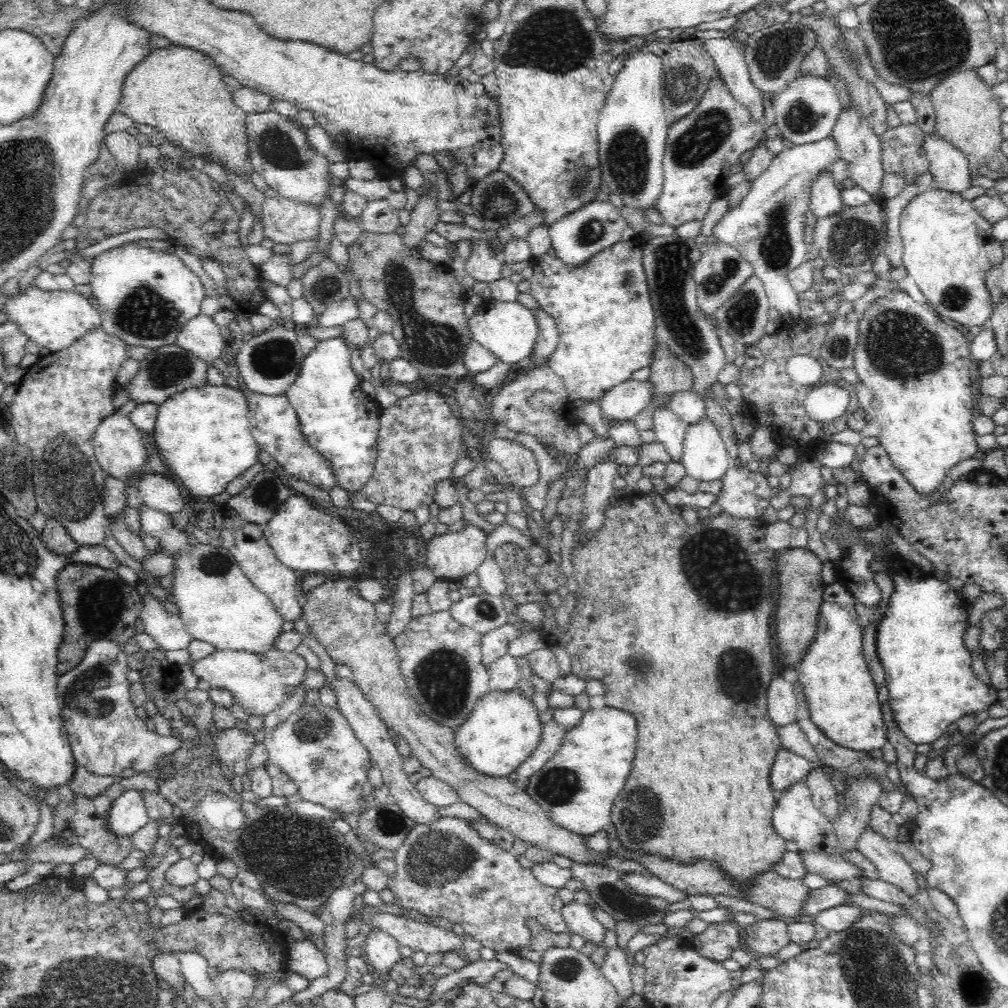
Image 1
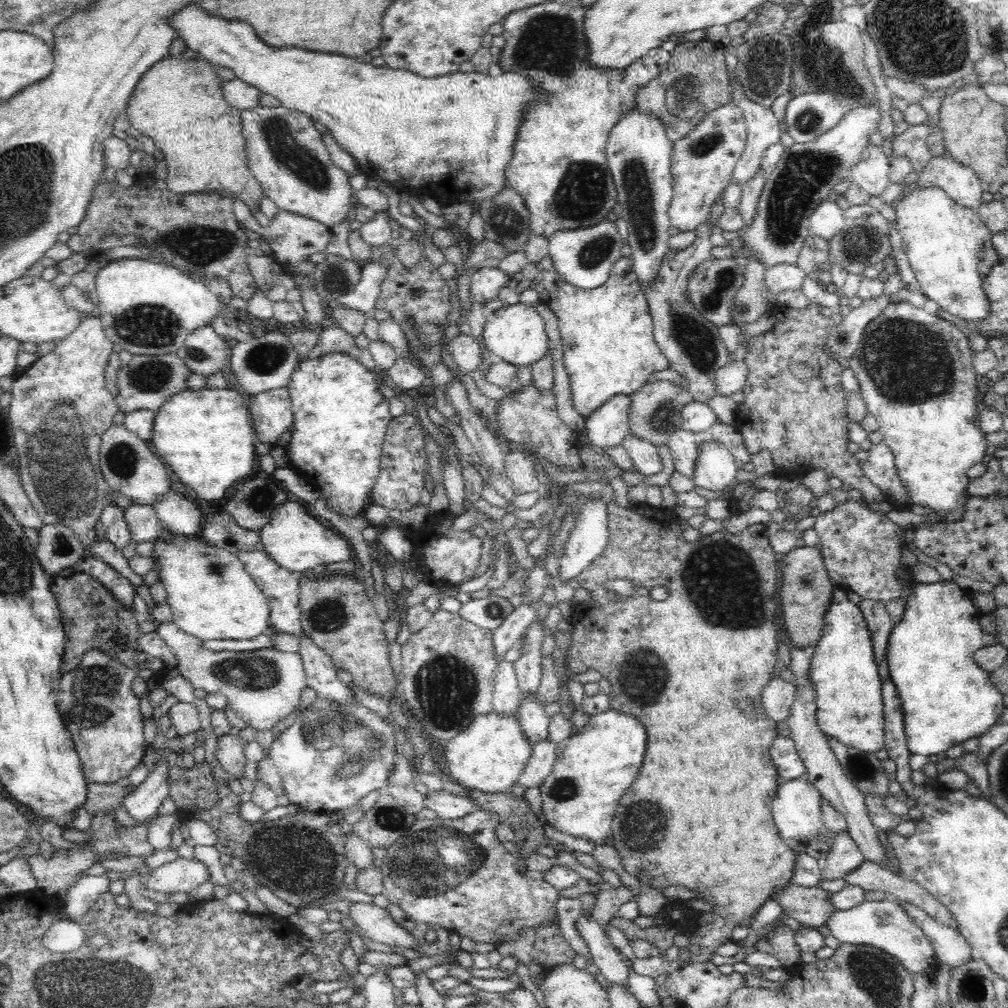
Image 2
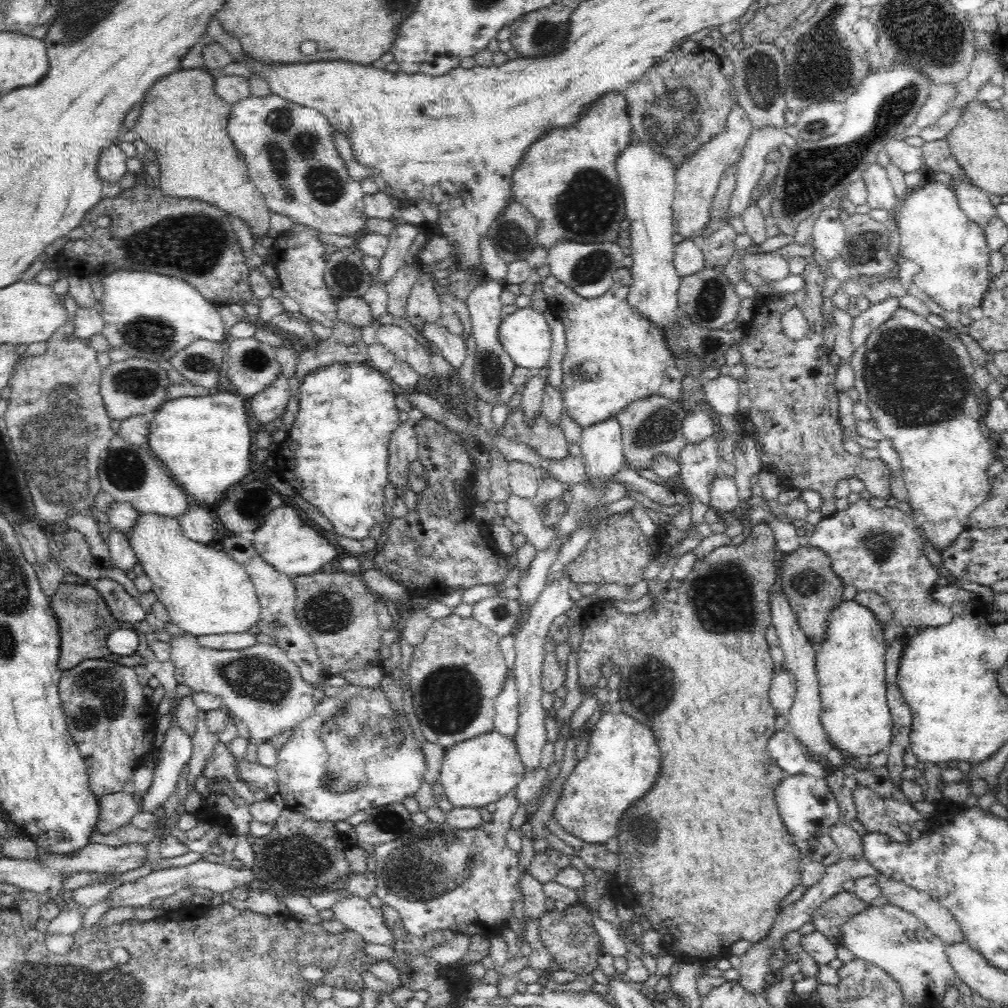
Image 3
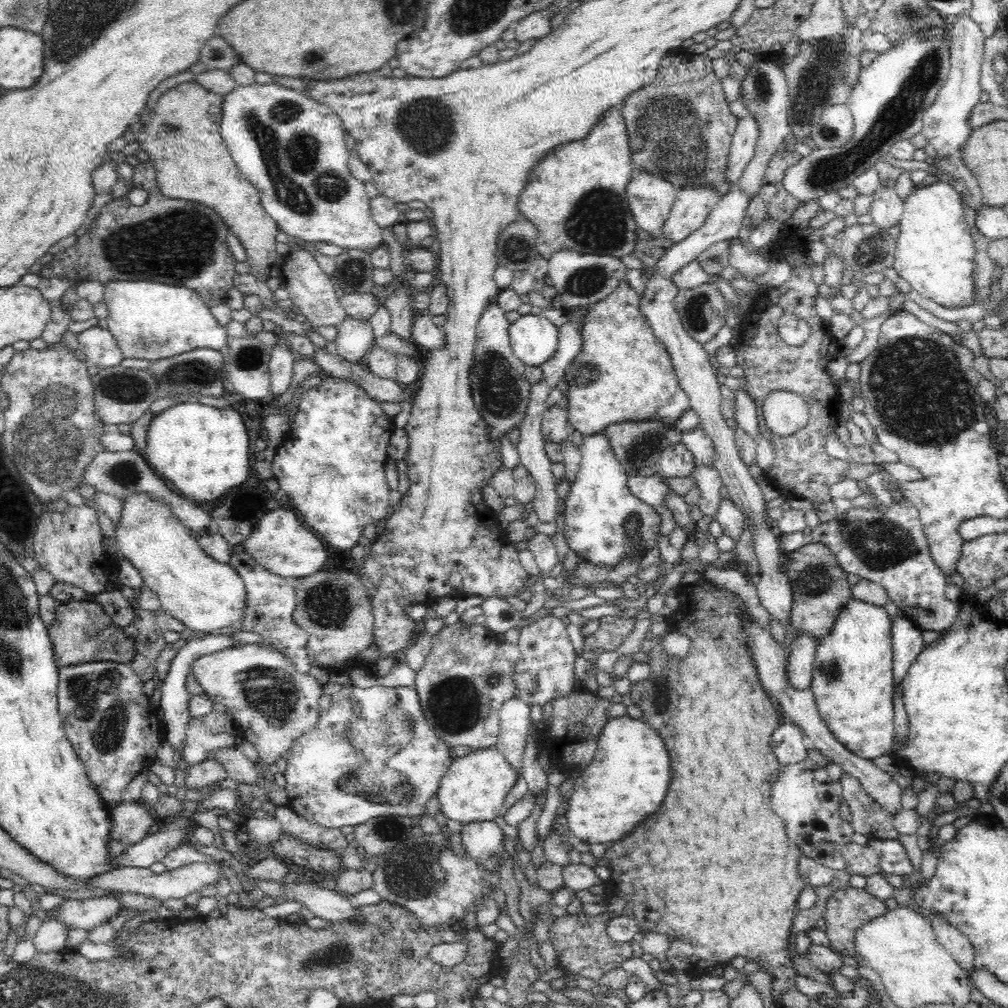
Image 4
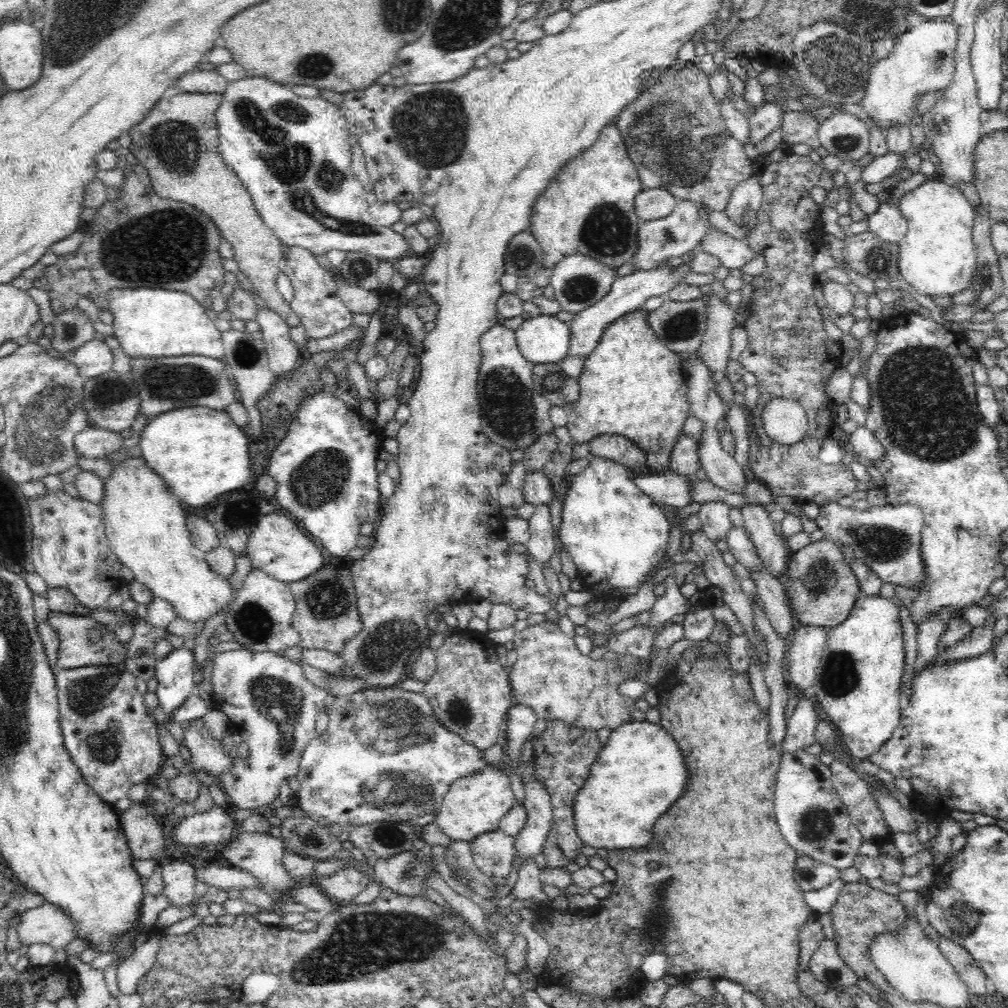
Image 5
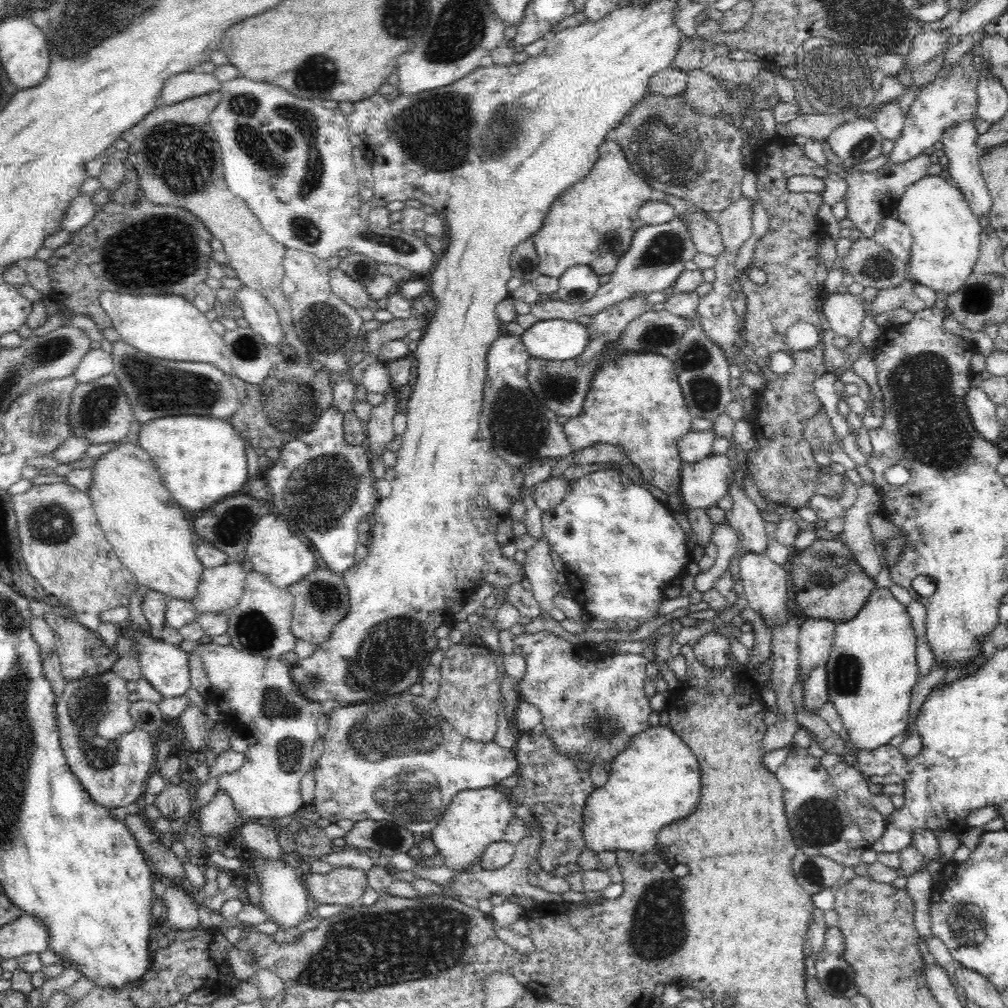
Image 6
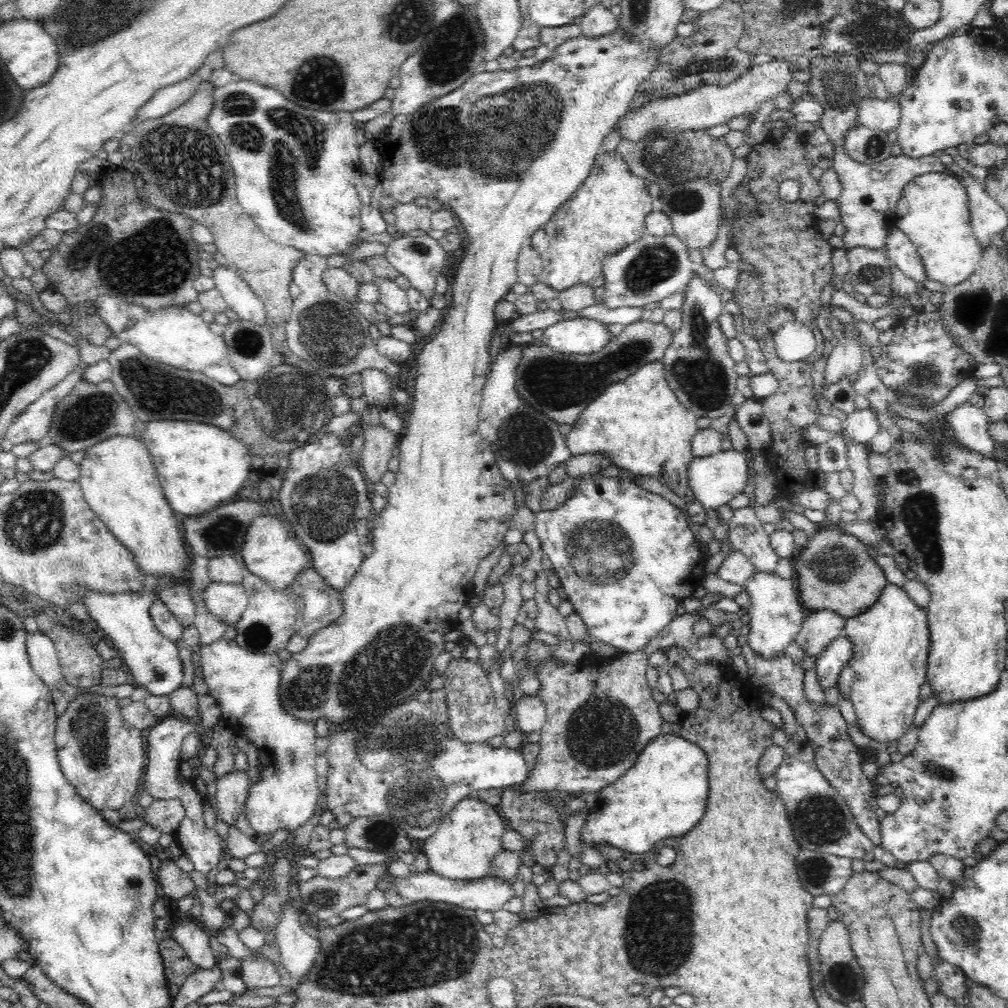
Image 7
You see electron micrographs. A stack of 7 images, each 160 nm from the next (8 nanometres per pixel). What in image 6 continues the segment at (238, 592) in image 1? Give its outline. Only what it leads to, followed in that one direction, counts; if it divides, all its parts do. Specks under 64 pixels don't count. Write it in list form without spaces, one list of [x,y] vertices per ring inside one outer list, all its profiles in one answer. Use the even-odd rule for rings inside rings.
[[[124,440],[108,453],[98,456],[90,470],[92,484],[87,494],[92,499],[100,528],[113,546],[120,563],[130,570],[138,582],[138,587],[163,593],[171,599],[193,602],[205,567],[195,552],[196,536],[191,528],[192,516],[173,500],[150,455],[140,445]]]

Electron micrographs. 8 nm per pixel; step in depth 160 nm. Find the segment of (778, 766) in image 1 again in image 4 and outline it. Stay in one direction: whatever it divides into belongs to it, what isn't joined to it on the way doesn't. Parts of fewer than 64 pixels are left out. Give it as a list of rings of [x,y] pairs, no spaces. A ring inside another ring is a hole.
[[[784,720],[771,736],[772,752],[782,767],[807,759],[808,747],[802,729],[790,720]]]

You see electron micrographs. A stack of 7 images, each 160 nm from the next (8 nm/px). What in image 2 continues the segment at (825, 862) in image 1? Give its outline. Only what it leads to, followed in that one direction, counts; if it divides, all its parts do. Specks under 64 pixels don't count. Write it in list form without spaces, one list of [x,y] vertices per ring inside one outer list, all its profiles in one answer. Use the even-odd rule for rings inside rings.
[[[864,861],[858,868],[843,876],[848,885],[858,885],[865,890],[881,890],[887,898],[902,903],[918,905],[928,916],[942,925],[956,929],[958,923],[952,911],[923,886],[911,879],[892,873],[881,864]]]

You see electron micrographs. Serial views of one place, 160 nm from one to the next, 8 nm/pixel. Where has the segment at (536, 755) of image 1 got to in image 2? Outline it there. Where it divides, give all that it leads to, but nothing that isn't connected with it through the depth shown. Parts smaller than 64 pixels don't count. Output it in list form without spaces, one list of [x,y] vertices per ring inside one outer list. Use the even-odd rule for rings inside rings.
[[[544,739],[533,744],[533,752],[517,780],[527,788],[539,787],[540,783],[552,772],[558,750],[561,745],[549,739]]]

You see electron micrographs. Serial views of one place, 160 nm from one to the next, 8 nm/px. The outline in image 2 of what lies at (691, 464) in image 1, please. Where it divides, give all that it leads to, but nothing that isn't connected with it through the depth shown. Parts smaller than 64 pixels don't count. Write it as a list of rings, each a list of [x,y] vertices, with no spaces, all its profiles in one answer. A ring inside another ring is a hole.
[[[706,441],[700,446],[693,470],[694,484],[708,490],[722,490],[742,472],[736,467],[735,456],[725,444]]]

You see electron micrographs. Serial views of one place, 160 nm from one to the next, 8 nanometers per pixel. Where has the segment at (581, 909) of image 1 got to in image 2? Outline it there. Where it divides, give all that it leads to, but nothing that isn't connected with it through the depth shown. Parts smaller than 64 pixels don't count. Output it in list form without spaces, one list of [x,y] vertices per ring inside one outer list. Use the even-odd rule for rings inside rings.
[[[579,916],[576,930],[588,945],[593,962],[605,978],[616,985],[630,987],[628,982],[628,966],[622,960],[623,955],[616,951],[610,938],[591,917]]]

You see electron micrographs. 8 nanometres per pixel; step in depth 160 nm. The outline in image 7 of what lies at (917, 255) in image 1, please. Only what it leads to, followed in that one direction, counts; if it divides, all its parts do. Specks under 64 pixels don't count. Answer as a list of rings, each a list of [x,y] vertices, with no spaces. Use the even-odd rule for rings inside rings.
[[[948,172],[912,178],[897,204],[895,225],[917,246],[928,279],[945,287],[960,285],[978,266],[983,253],[971,226],[966,189]]]

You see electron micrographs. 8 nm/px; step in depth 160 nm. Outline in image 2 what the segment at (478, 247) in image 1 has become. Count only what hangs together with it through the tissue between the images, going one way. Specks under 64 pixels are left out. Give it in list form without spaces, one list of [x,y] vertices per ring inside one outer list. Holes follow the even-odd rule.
[[[485,266],[476,269],[471,274],[471,296],[484,307],[486,302],[498,298],[499,290],[505,287],[509,280],[510,276],[498,267]]]

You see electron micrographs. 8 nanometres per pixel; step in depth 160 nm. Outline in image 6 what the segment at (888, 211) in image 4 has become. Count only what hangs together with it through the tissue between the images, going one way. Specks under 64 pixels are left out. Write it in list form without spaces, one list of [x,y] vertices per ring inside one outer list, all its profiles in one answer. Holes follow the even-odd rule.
[[[895,216],[884,218],[878,224],[873,239],[882,245],[882,249],[890,251],[907,266],[913,236],[908,226],[905,226],[898,218]]]

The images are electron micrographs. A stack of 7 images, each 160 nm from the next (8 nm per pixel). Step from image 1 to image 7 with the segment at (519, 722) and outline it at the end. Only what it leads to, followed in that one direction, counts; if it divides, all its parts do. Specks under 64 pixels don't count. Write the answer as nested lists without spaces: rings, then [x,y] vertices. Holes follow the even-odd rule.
[[[480,797],[463,798],[443,816],[436,833],[423,842],[429,872],[452,880],[478,880],[490,875],[491,862],[502,849],[501,839],[506,829],[498,807]]]

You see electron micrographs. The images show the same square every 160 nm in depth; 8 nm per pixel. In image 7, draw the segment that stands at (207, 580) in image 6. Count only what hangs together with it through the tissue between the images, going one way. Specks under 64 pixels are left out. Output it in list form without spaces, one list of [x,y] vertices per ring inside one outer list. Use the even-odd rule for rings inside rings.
[[[210,581],[202,592],[202,601],[213,616],[229,625],[236,626],[248,607],[248,596],[241,584],[217,584]]]

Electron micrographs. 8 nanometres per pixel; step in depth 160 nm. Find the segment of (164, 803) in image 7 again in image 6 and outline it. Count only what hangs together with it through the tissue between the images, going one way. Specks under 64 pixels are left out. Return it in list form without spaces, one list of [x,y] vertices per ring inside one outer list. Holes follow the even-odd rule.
[[[168,784],[156,797],[156,806],[162,816],[170,820],[186,817],[194,808],[193,788],[185,784]]]

